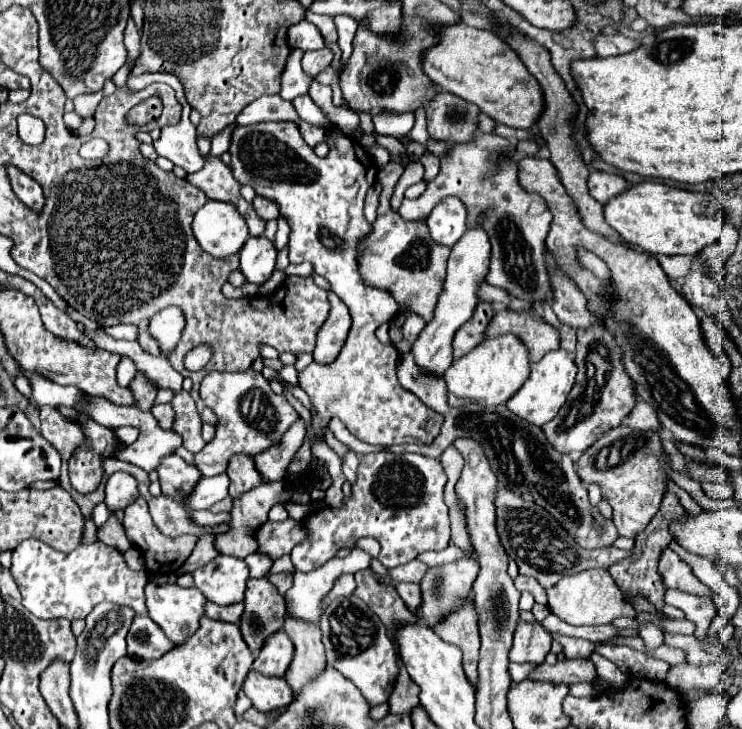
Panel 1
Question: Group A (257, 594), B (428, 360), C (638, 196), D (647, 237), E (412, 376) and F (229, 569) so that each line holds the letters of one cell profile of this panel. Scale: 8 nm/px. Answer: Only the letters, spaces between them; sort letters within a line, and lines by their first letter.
A
B
C D
E
F

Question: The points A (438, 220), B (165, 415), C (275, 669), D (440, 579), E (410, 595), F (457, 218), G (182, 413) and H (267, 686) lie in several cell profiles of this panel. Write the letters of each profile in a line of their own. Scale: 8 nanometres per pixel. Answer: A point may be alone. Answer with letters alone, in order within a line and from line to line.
A F
B
C
D
E
G
H

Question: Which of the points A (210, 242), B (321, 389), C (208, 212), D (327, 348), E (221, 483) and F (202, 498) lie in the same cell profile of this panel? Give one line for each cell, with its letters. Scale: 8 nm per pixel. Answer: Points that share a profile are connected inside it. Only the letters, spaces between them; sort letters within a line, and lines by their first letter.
A C
B
D
E F

